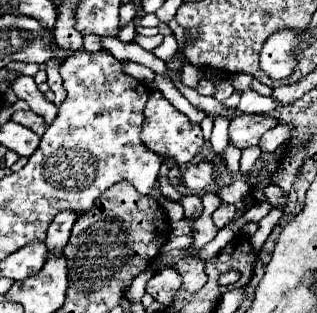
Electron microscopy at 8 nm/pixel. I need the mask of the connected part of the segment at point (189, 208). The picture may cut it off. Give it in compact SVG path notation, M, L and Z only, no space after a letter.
M162 193L166 198L180 202L183 205L186 218L196 219L202 213L202 201L197 195L183 196L179 193Z

